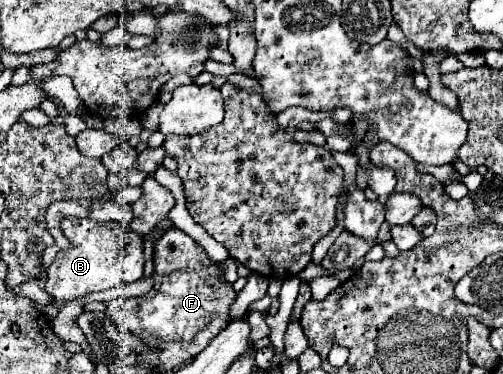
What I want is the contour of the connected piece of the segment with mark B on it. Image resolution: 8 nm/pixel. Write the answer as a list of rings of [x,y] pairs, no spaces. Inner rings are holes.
[[[68,217],[62,221],[62,231],[70,241],[66,251],[60,251],[54,263],[46,269],[46,291],[58,301],[66,303],[94,291],[110,289],[118,283],[130,283],[144,277],[142,237],[120,223],[98,223],[82,217]]]

